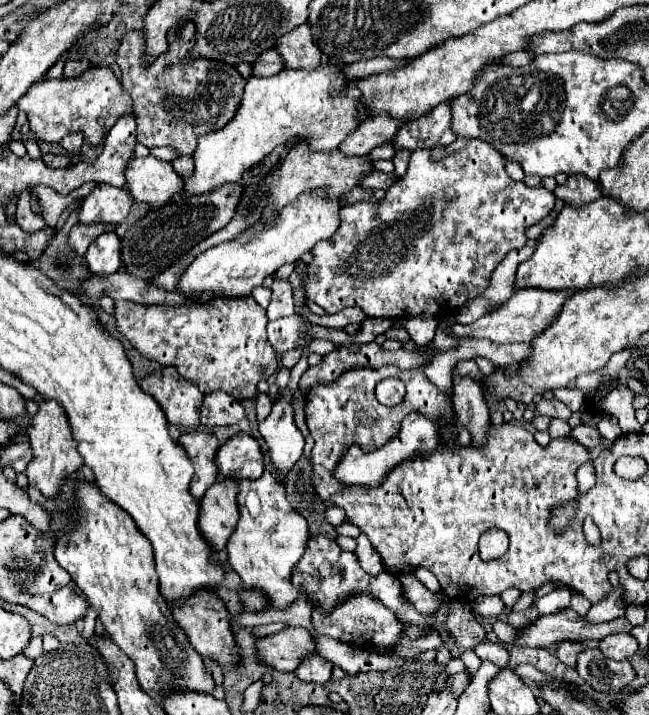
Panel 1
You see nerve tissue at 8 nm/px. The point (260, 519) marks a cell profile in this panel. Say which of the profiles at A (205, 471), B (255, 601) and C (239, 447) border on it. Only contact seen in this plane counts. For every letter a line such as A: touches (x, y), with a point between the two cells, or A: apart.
A: apart
B: touches (260, 592)
C: touches (251, 478)

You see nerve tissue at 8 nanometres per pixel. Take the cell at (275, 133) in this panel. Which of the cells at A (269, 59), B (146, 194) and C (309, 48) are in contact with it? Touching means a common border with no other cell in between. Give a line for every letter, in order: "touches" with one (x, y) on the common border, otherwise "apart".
A: touches (269, 75)
B: touches (182, 186)
C: touches (304, 69)

